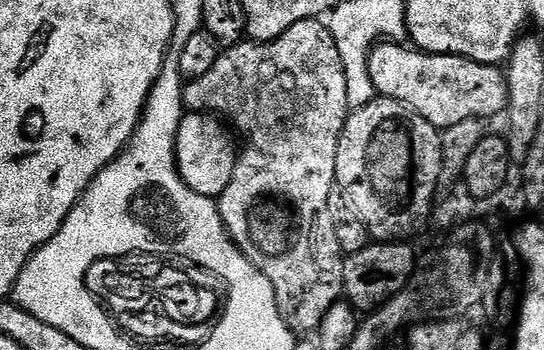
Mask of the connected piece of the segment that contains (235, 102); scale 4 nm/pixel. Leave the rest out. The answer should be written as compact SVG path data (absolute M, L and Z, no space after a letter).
M303 18L301 22L295 22L293 26L286 28L286 32L282 32L280 36L272 38L269 42L241 40L221 49L216 55L214 64L202 76L191 79L182 91L184 105L189 111L211 112L229 123L232 121L236 125L237 131L235 130L235 133L237 135L239 135L238 133L244 134L244 146L242 142L236 156L236 167L233 170L233 175L230 176L230 182L226 184L218 199L220 220L228 235L232 237L232 243L246 256L246 260L250 260L250 264L254 264L254 268L258 268L258 272L262 272L262 276L266 276L266 280L272 285L276 304L285 324L293 332L301 332L300 330L315 331L322 320L322 316L344 294L344 260L346 257L338 244L338 236L334 236L334 228L330 224L330 216L328 215L328 193L334 189L336 180L336 149L338 148L340 133L344 127L344 119L350 113L346 73L343 71L342 59L338 54L331 32L328 31L327 25L323 21Z

